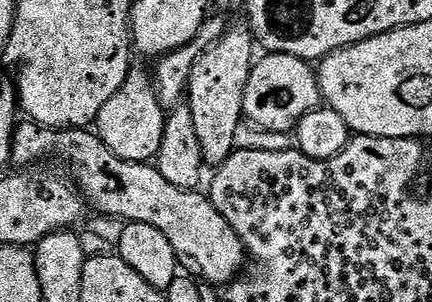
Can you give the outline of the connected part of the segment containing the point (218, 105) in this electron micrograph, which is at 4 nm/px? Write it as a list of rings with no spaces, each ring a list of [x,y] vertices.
[[[228,27],[223,37],[213,46],[209,46],[209,50],[205,50],[205,54],[201,54],[201,58],[197,58],[197,62],[193,62],[193,70],[189,74],[185,106],[193,114],[193,127],[197,130],[197,142],[201,144],[203,163],[207,166],[224,164],[232,152],[236,151],[237,126],[244,123],[245,120],[243,114],[245,86],[249,82],[251,65],[257,59],[257,44],[251,35],[250,27],[242,27]]]

